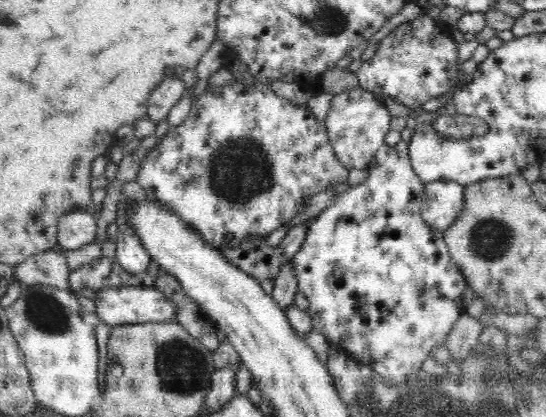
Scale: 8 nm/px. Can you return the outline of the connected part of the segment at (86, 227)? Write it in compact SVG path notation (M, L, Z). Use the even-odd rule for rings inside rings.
M87 210L72 211L60 216L57 235L59 247L80 249L96 239L97 222Z

